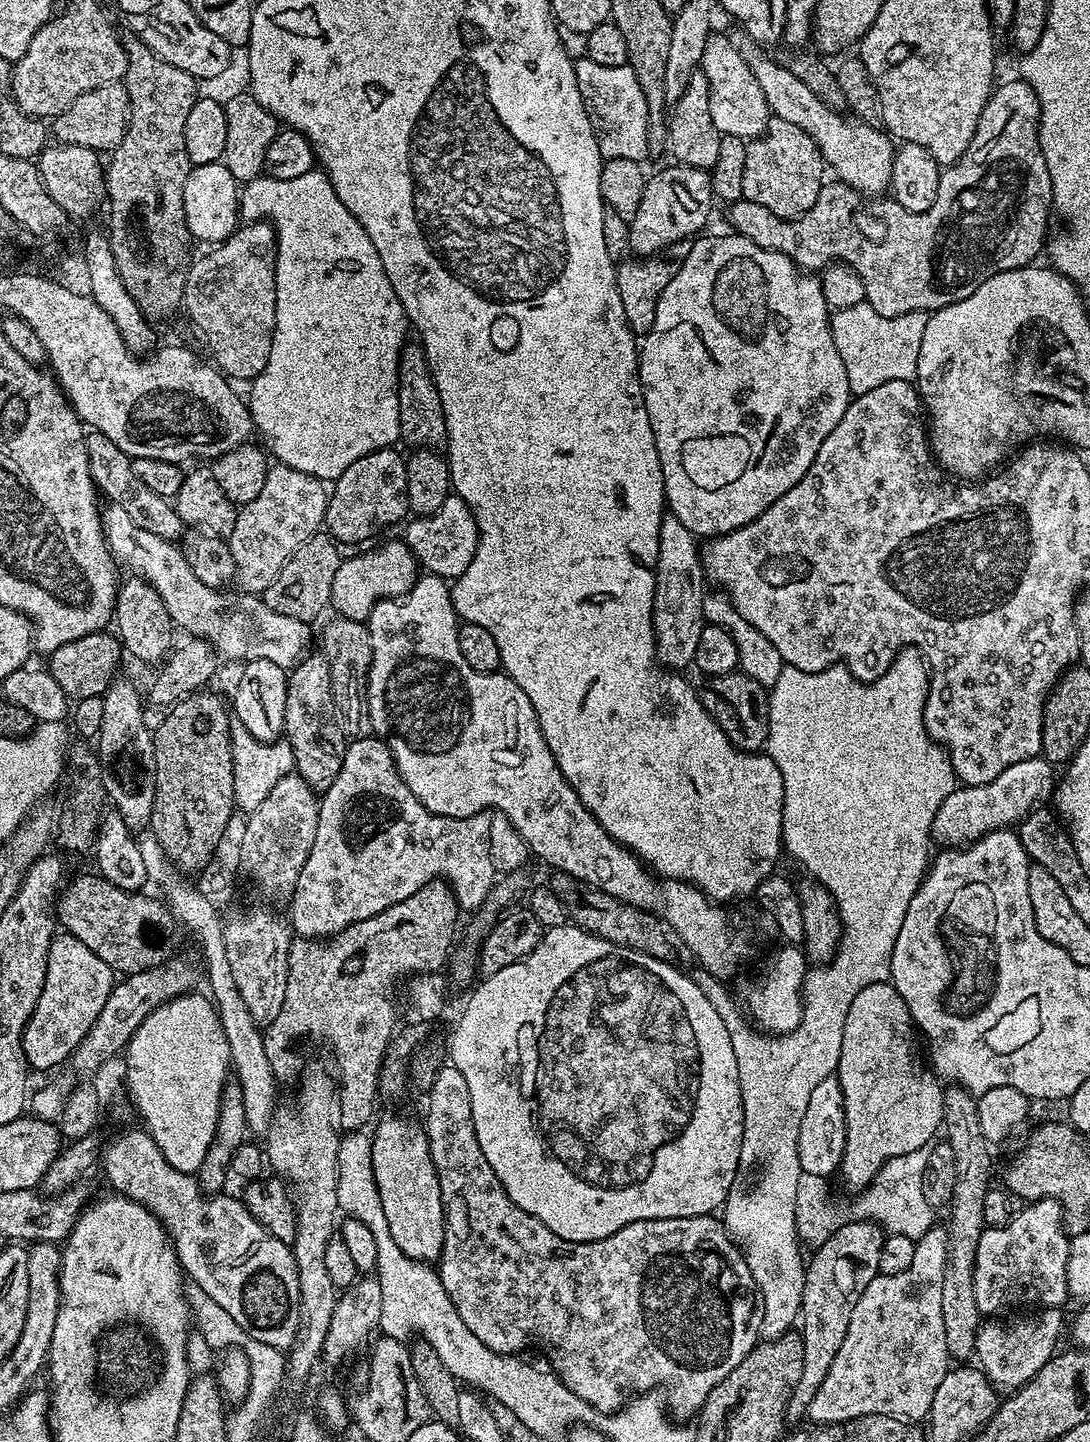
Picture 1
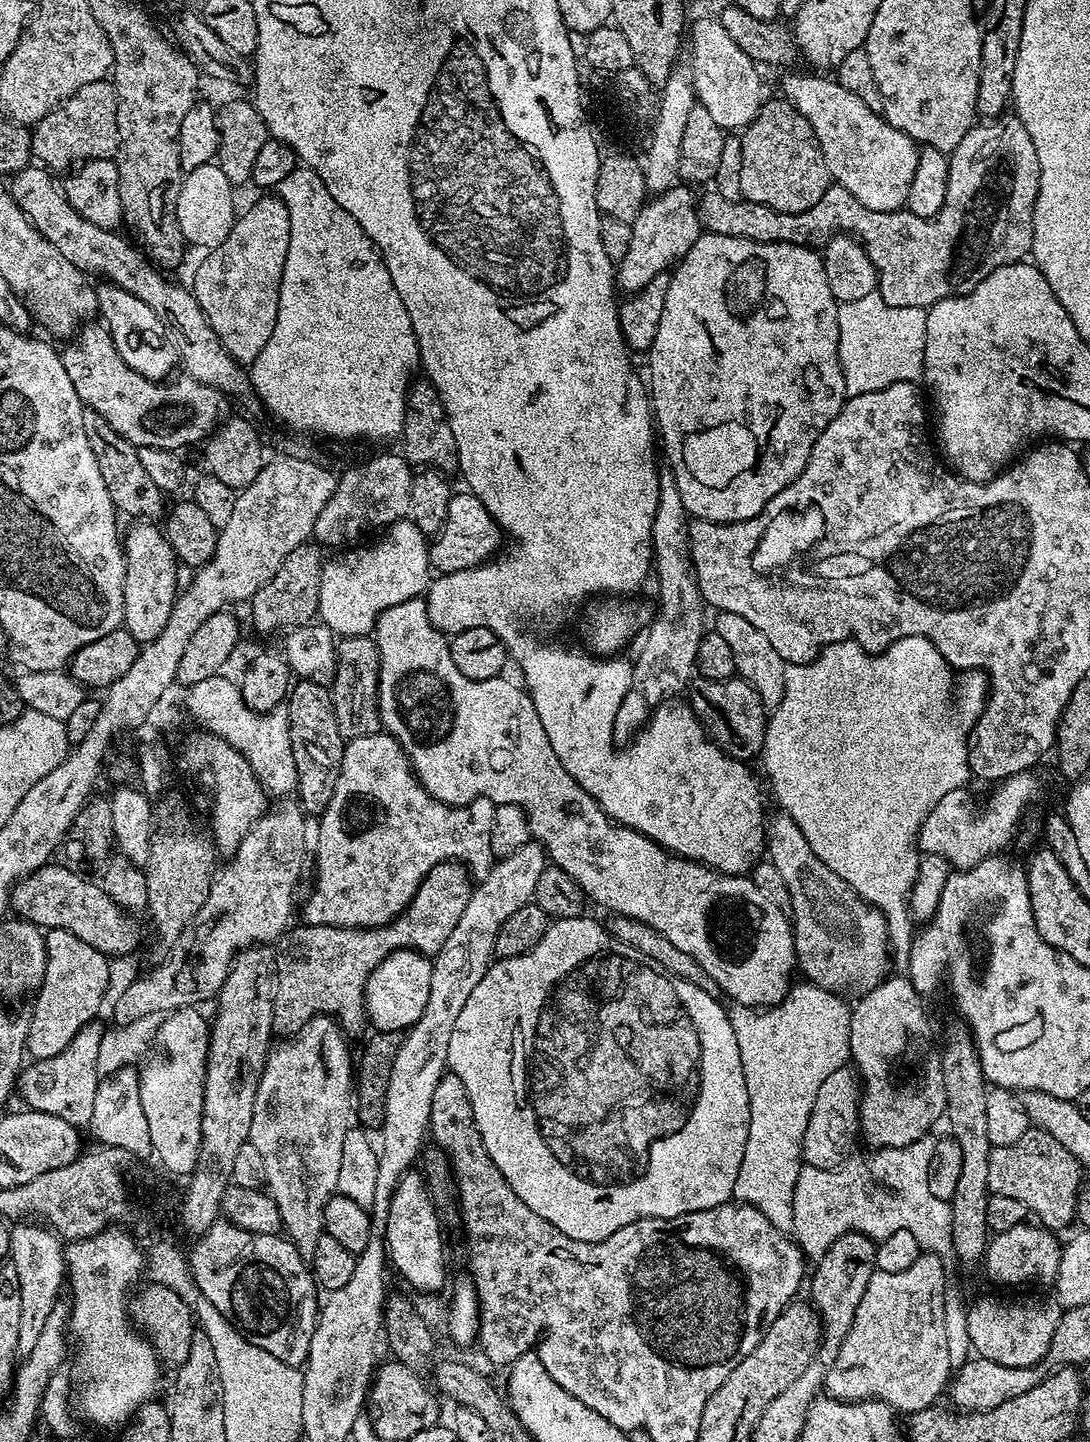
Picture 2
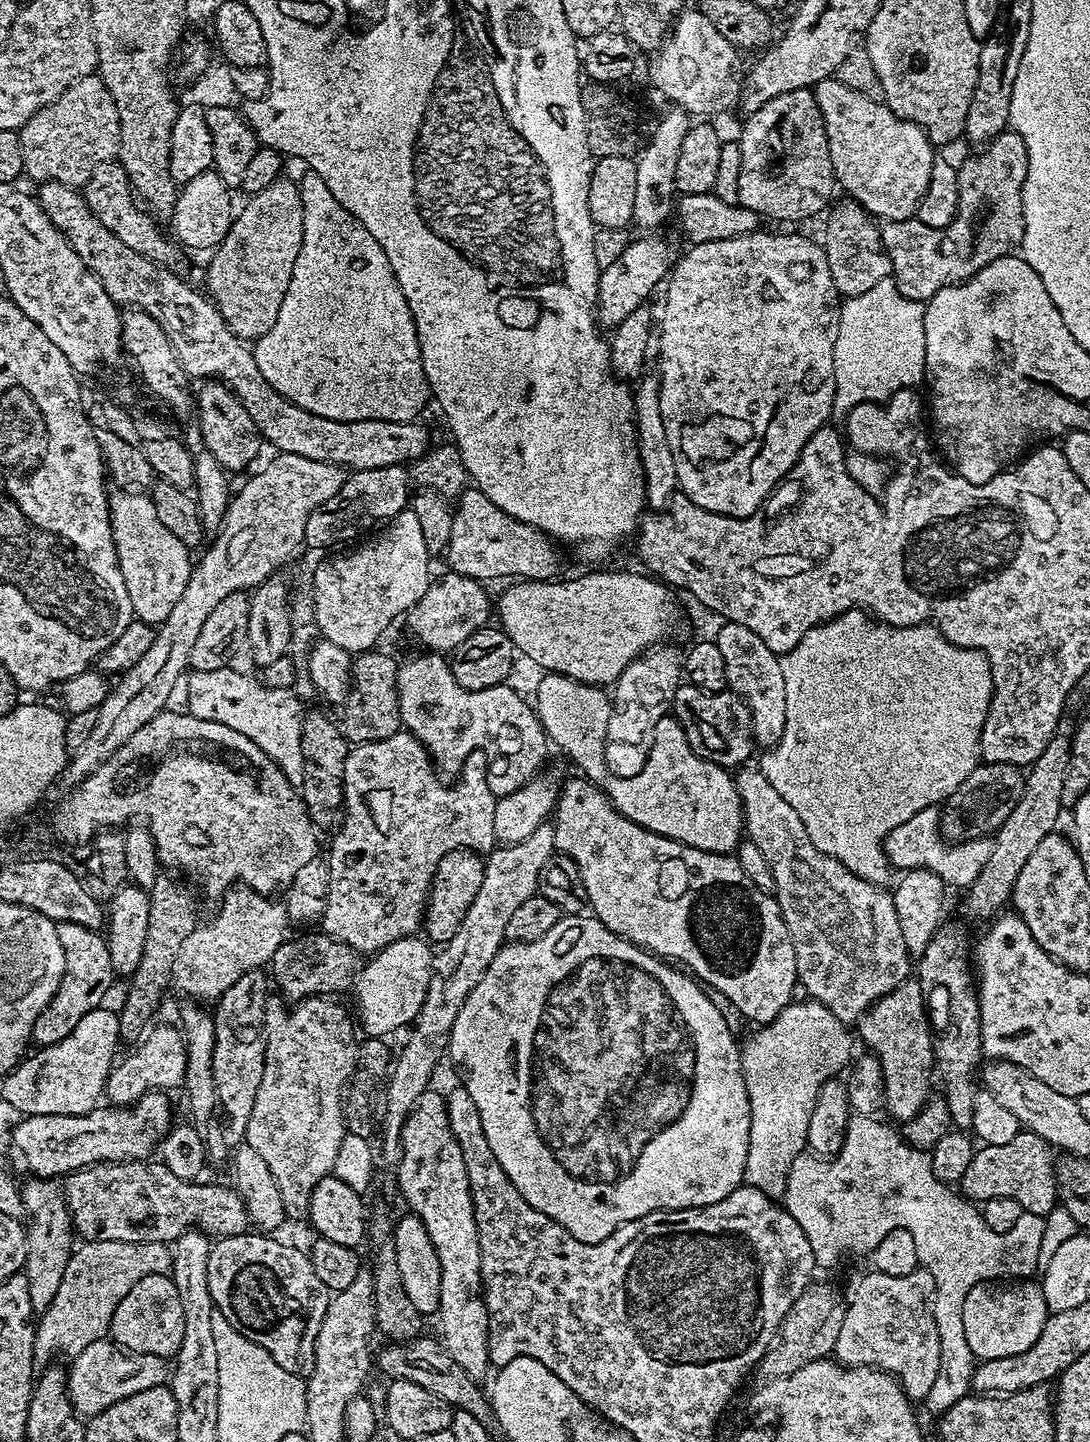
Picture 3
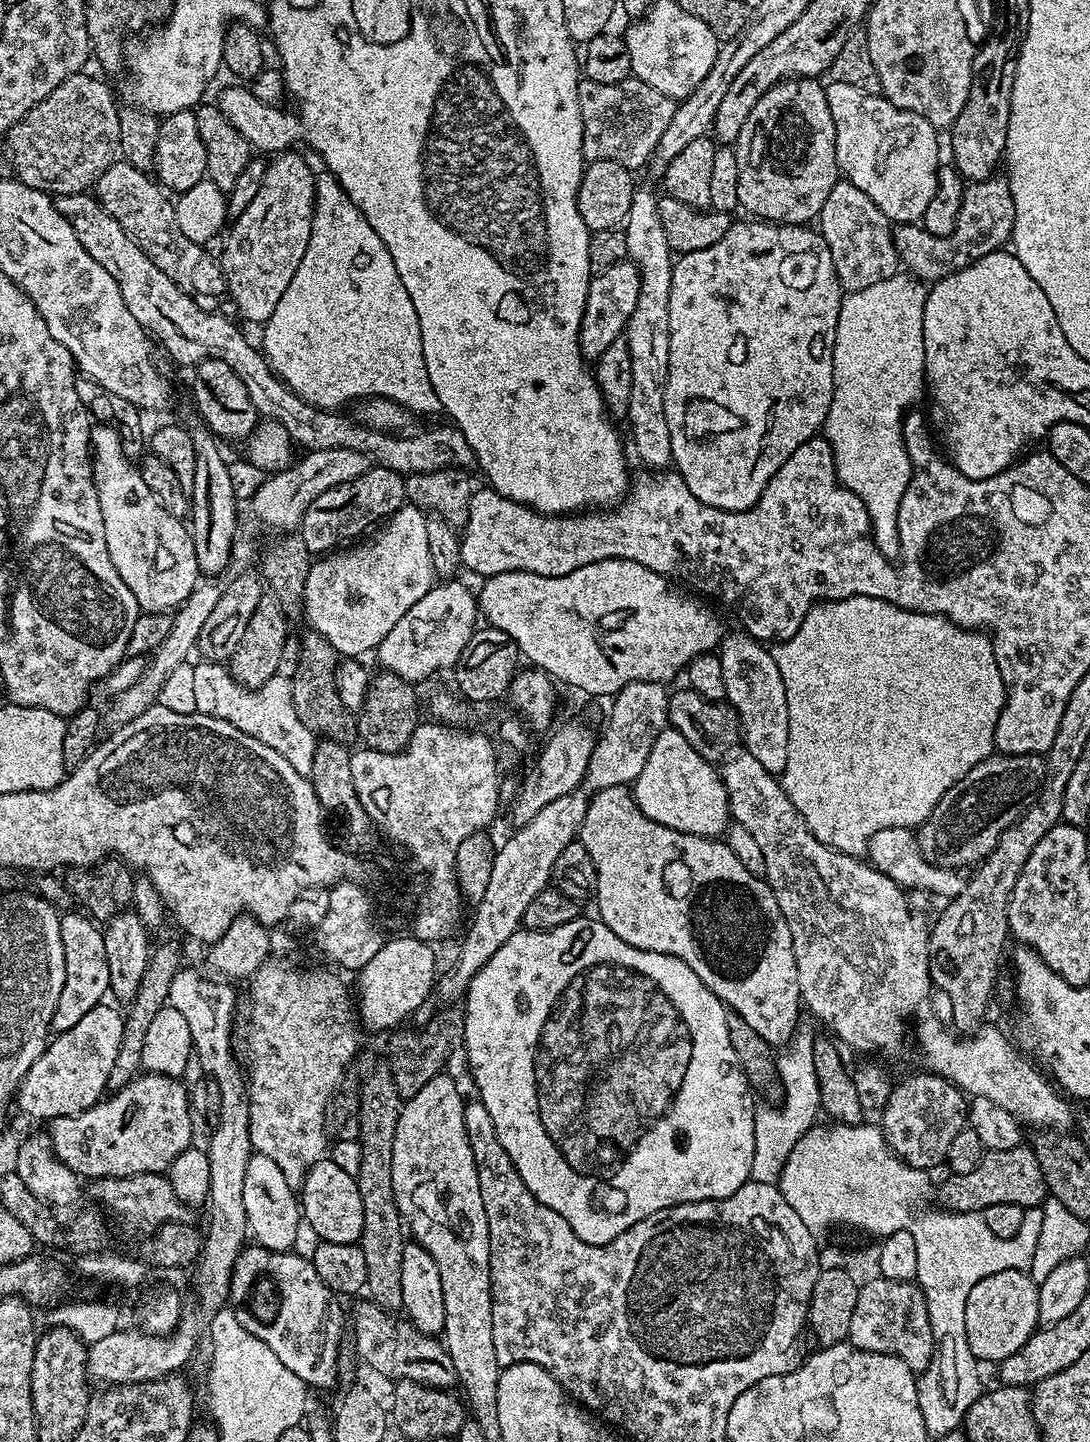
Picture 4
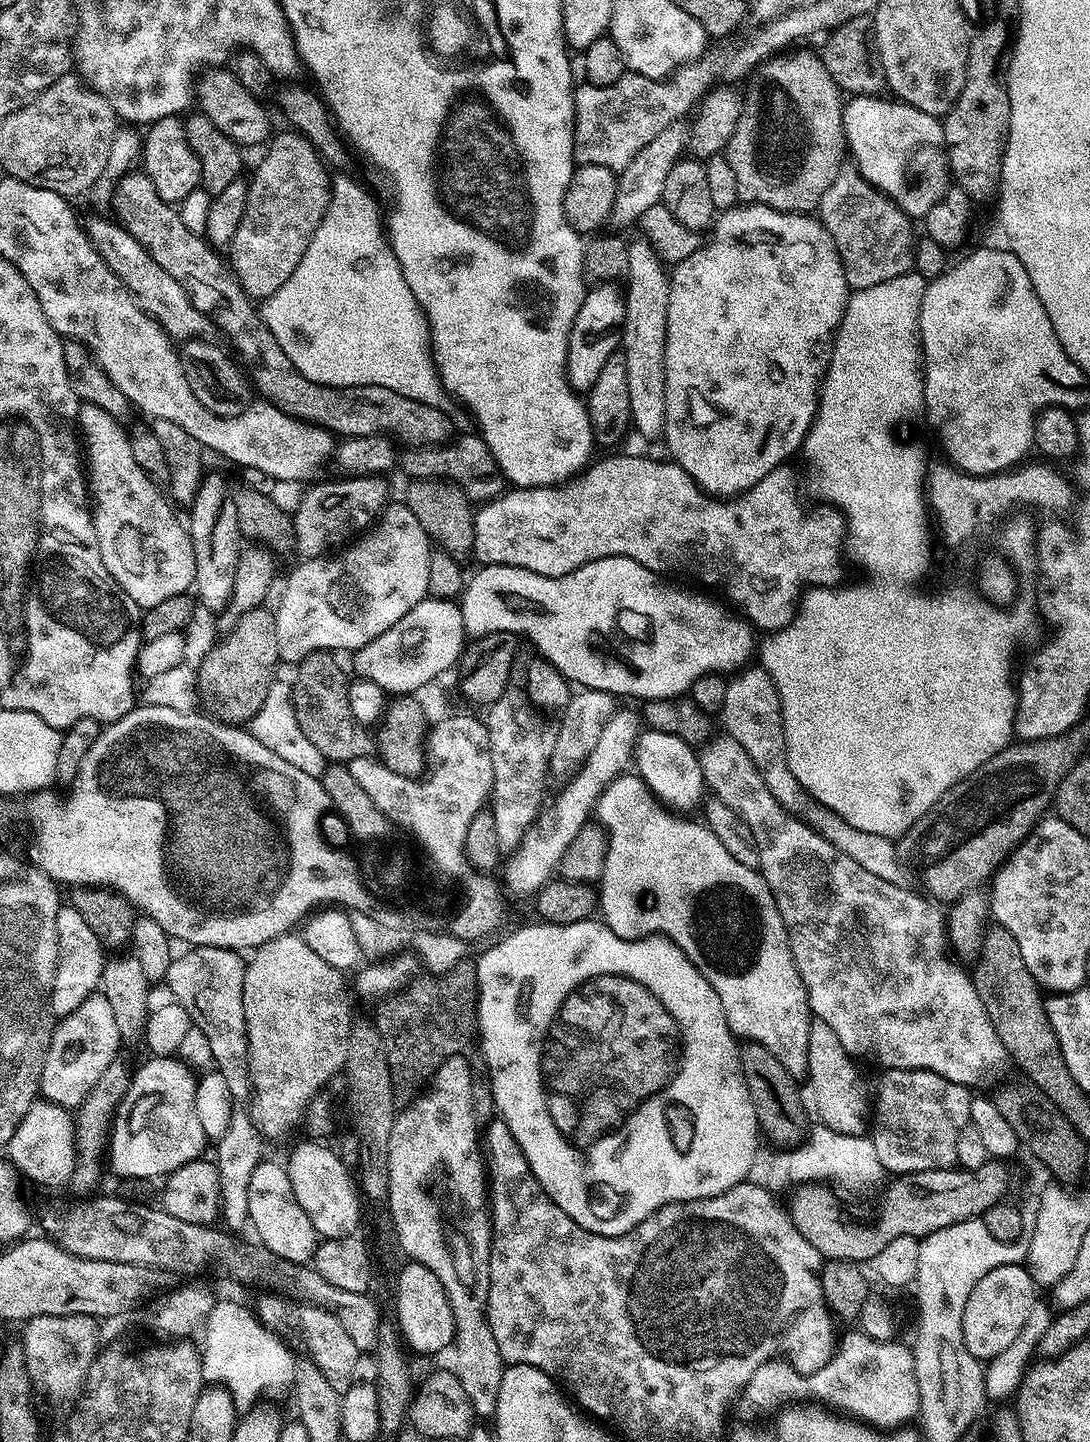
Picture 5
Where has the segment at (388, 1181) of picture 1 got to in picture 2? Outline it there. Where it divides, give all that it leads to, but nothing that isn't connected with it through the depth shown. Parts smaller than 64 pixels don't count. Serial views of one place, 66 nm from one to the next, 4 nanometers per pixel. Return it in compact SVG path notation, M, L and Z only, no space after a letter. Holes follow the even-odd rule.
M409 1170L397 1184L390 1206L387 1251L390 1253L391 1267L397 1268L420 1292L436 1292L444 1284L444 1232L440 1229L440 1216L436 1213L433 1193L419 1171Z

